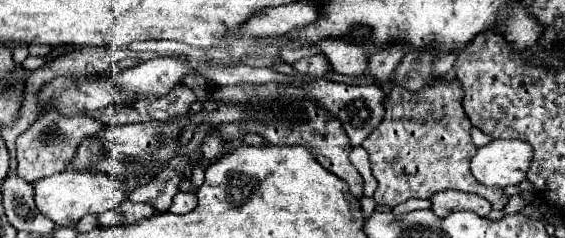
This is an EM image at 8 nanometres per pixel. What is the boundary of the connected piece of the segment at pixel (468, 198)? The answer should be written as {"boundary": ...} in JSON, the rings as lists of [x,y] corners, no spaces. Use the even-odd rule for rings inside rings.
{"boundary":[[[441,191],[431,197],[433,213],[437,217],[447,217],[451,211],[473,211],[481,217],[487,217],[491,213],[491,203],[479,195],[461,193],[461,191]]]}

